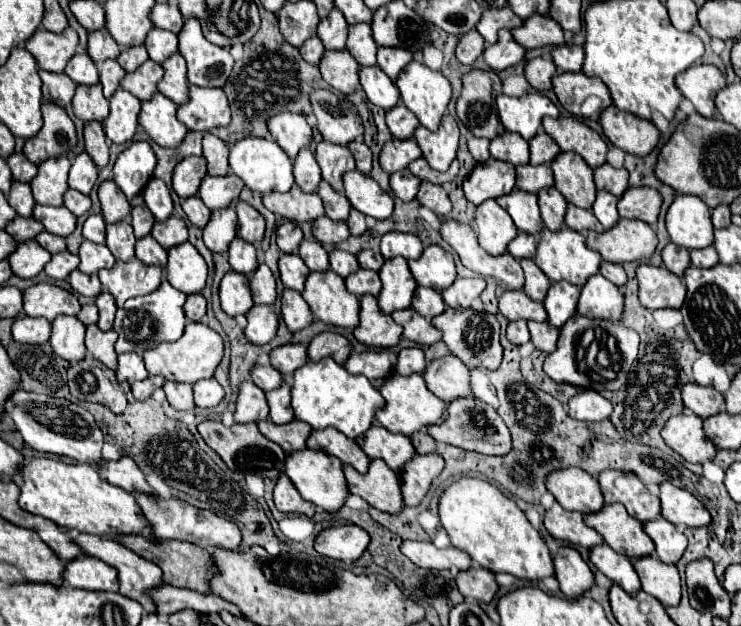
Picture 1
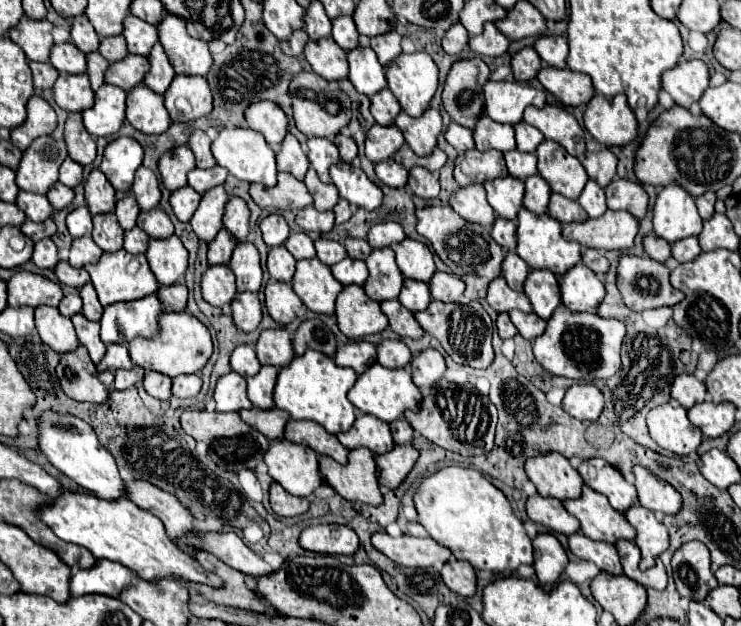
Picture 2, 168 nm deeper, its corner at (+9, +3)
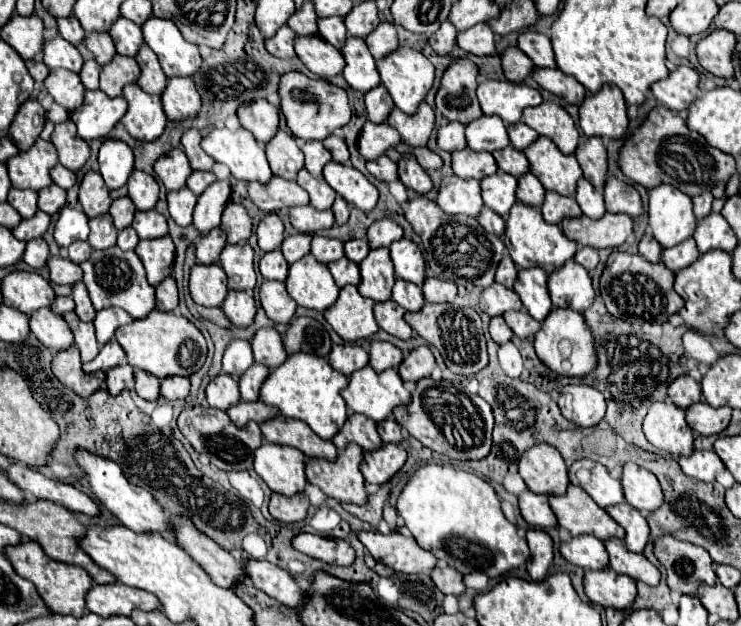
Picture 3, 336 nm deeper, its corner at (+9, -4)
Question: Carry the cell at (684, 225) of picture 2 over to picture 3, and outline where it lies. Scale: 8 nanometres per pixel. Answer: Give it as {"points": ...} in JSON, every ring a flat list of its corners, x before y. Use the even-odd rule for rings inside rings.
{"points":[[671,184,649,190,649,226,663,248,691,238,697,228,691,198]]}

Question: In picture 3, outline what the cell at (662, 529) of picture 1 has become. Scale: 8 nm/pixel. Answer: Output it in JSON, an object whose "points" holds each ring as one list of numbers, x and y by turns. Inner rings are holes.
{"points":[[617,504,617,508,607,508,607,512,611,514,611,518,617,524,621,524,625,528,625,532,627,532,625,546,631,552,643,554,645,546,649,544,649,536,651,536,651,530,649,530,645,516,629,504]]}

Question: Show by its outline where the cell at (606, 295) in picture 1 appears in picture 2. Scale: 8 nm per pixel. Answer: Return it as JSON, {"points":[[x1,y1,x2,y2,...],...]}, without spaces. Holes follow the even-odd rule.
{"points":[[583,263,573,265,569,273,559,277,561,303,573,311,595,311,605,297,605,285]]}

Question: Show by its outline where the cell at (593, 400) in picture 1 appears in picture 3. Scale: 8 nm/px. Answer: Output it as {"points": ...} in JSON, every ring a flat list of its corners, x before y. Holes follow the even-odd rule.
{"points":[[571,384,561,390,561,414,577,426,597,426,605,416,605,398,599,390,585,384]]}

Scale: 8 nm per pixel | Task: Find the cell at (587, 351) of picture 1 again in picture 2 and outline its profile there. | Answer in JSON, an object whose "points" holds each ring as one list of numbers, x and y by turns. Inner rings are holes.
{"points":[[559,305,551,319,547,321,547,329,541,337,533,341,533,353,537,361,551,371,553,375,571,377,577,381,593,381,593,379,609,379,621,367,619,351,625,339,625,325,617,319,603,319,597,313,575,313]]}

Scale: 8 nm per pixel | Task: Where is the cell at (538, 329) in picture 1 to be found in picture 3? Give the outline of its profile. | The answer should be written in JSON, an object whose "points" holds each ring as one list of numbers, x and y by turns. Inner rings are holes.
{"points":[[525,310,505,312,503,318,505,318,507,326,509,326,509,328,515,332,515,336,519,336,519,338,529,338,529,336,533,336,533,334,541,328,541,324,539,324,537,320,533,320]]}

